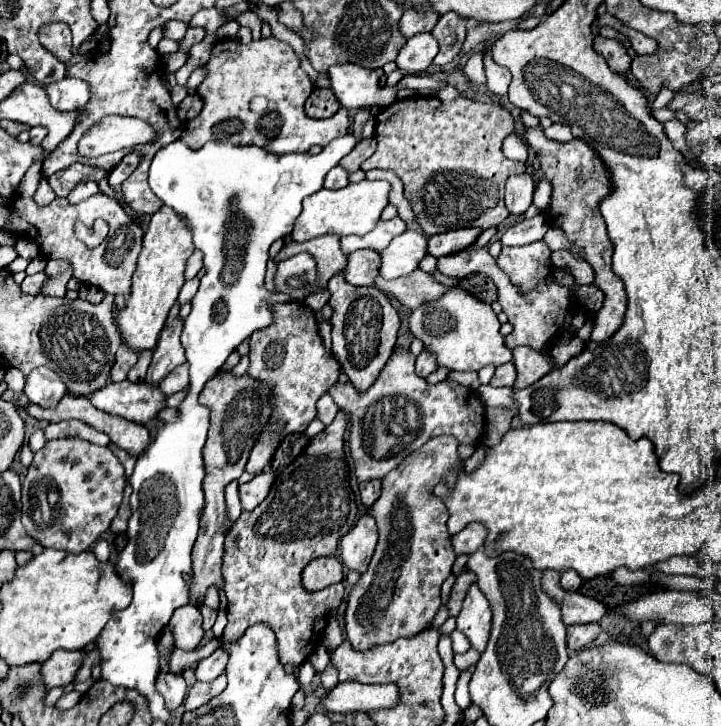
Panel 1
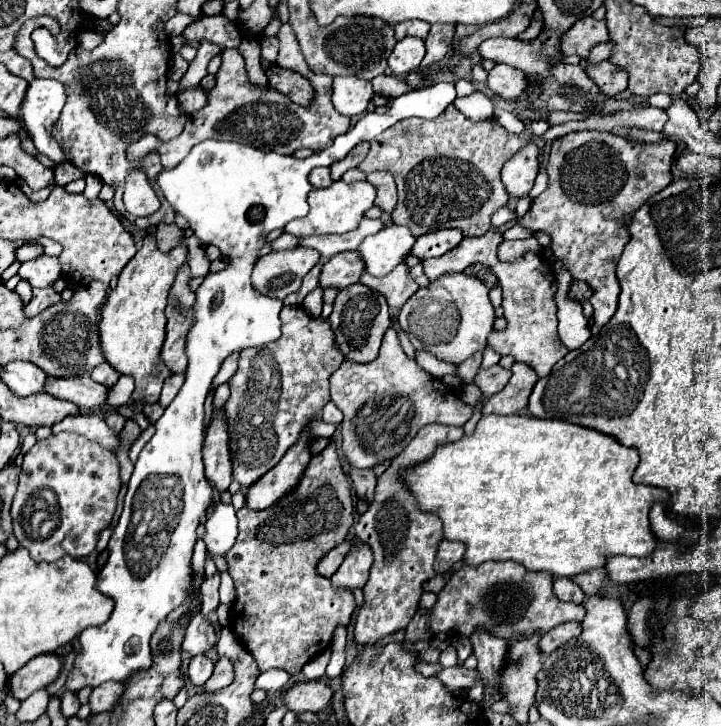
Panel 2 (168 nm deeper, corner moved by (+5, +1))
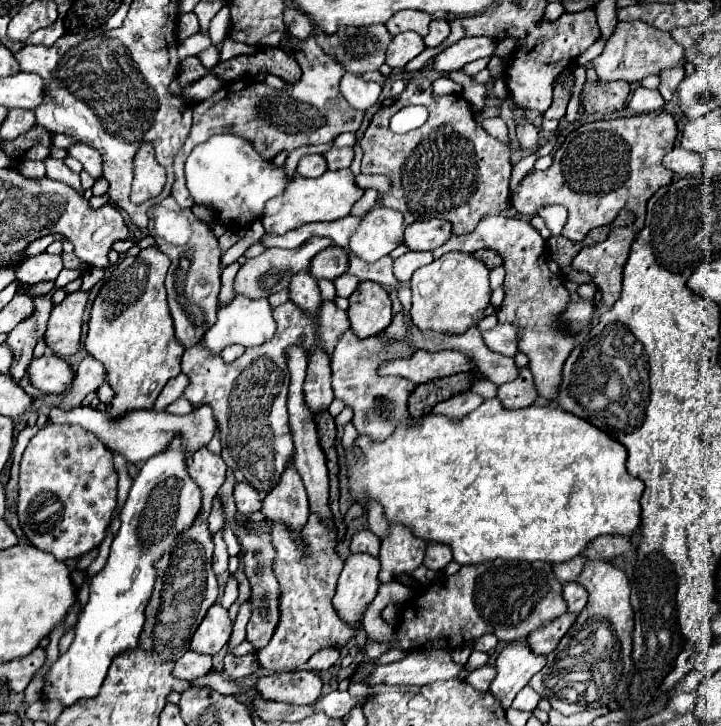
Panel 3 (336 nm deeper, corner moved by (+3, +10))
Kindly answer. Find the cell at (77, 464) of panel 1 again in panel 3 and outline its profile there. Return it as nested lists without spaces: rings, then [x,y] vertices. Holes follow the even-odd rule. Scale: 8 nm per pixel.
[[[70,424],[44,426],[38,430],[36,436],[32,436],[20,462],[20,494],[16,512],[24,536],[36,548],[50,552],[58,560],[68,560],[68,558],[80,558],[82,554],[96,548],[102,542],[106,528],[110,524],[110,516],[116,508],[116,494],[118,494],[118,474],[114,470],[112,458],[114,458],[112,452],[82,426],[70,426]]]

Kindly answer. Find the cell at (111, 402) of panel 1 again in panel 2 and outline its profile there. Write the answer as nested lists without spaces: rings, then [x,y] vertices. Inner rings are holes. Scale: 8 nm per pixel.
[[[88,375],[84,377],[48,377],[46,381],[46,393],[56,397],[56,399],[64,399],[64,401],[72,401],[78,407],[86,407],[86,409],[96,409],[102,407],[102,401],[106,397],[106,387],[92,381]]]

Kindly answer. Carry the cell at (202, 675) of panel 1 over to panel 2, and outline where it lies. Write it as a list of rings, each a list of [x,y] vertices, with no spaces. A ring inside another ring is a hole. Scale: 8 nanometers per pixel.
[[[196,655],[190,659],[190,665],[188,665],[188,679],[194,683],[194,685],[204,685],[210,675],[214,671],[214,663],[206,657],[206,655]]]

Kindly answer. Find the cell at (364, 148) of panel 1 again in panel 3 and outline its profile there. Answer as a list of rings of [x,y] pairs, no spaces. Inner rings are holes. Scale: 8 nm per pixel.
[[[332,148],[324,154],[326,162],[328,162],[328,170],[342,170],[348,168],[352,158],[354,158],[354,148]]]

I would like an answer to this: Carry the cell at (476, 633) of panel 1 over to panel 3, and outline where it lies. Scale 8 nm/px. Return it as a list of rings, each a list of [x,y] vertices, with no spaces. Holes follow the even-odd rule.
[[[512,640],[496,652],[496,676],[490,684],[490,694],[498,698],[504,708],[510,708],[514,696],[530,682],[530,678],[542,670],[546,656],[538,656],[530,650],[528,642]]]

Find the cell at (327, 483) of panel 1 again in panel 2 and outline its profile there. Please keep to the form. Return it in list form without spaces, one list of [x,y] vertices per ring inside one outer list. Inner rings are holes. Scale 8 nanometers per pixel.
[[[334,441],[308,463],[300,485],[294,493],[286,495],[272,509],[252,511],[242,507],[238,517],[238,539],[234,547],[224,555],[228,561],[228,573],[236,585],[236,603],[230,611],[236,639],[254,655],[260,671],[284,669],[290,675],[302,671],[302,667],[316,655],[328,649],[332,641],[332,629],[336,625],[348,625],[356,609],[354,595],[350,591],[336,591],[330,579],[320,577],[316,565],[324,553],[340,545],[354,521],[354,503],[350,495],[350,483],[344,475],[338,455],[334,451]]]

